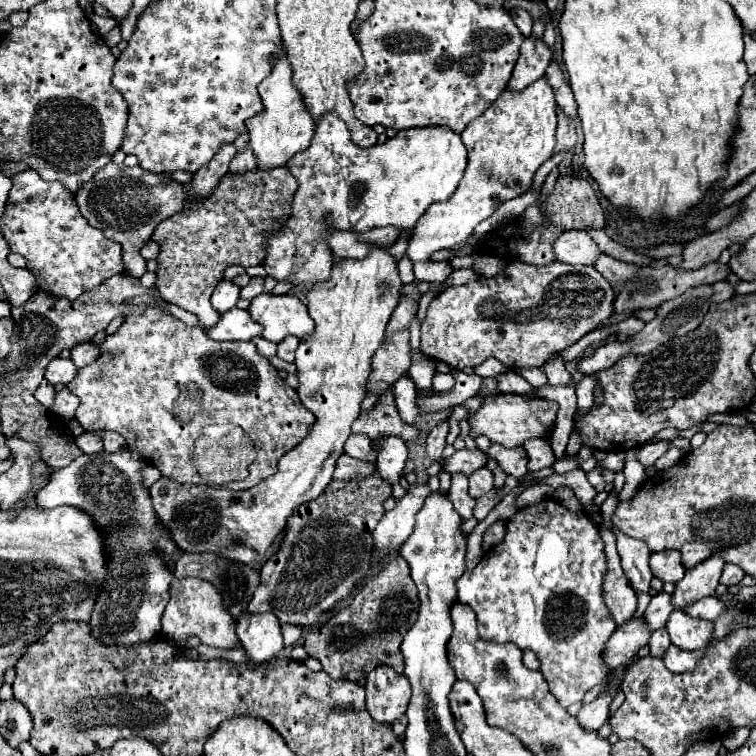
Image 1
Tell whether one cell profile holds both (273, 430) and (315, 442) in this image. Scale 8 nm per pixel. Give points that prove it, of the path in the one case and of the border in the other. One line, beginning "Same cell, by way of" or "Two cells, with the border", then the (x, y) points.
Two cells, with the border (258, 483), (276, 473), (280, 459), (307, 437), (307, 434), (316, 422), (314, 413), (302, 403), (296, 389)

